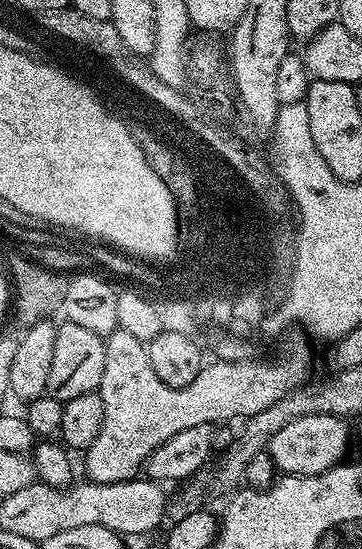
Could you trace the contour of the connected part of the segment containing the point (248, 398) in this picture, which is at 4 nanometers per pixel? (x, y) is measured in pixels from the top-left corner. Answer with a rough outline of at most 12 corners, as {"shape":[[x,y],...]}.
{"shape":[[105,337],[91,484],[135,479],[172,434],[272,406],[311,379],[309,339],[164,386],[146,344]]}

